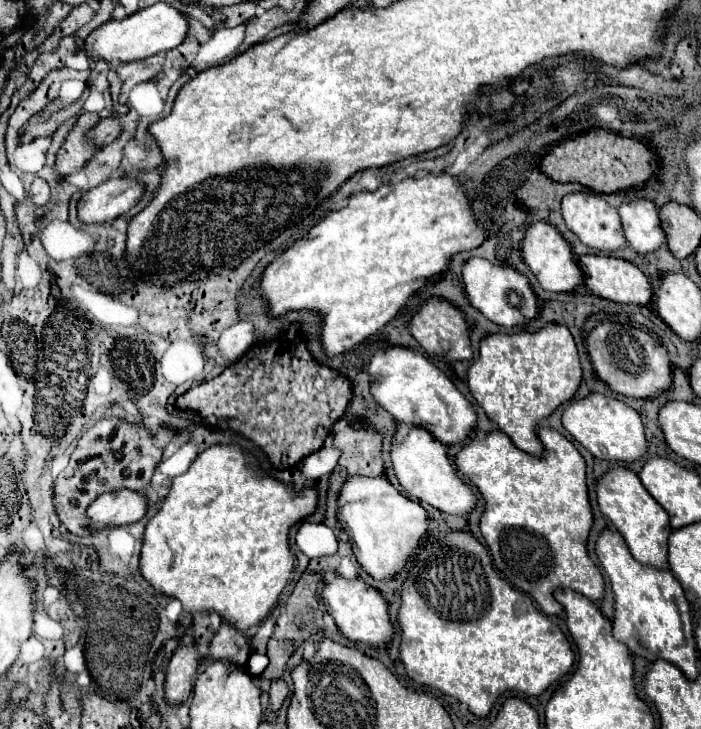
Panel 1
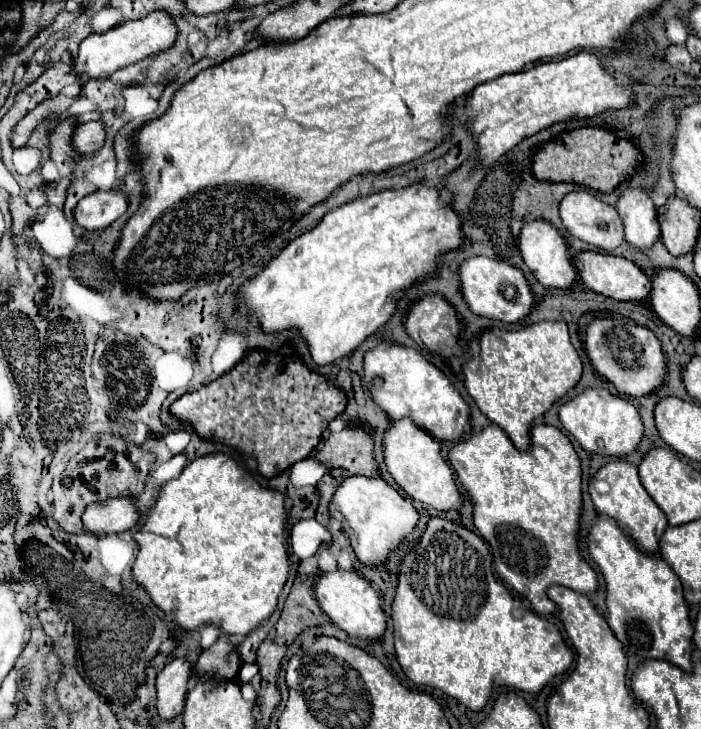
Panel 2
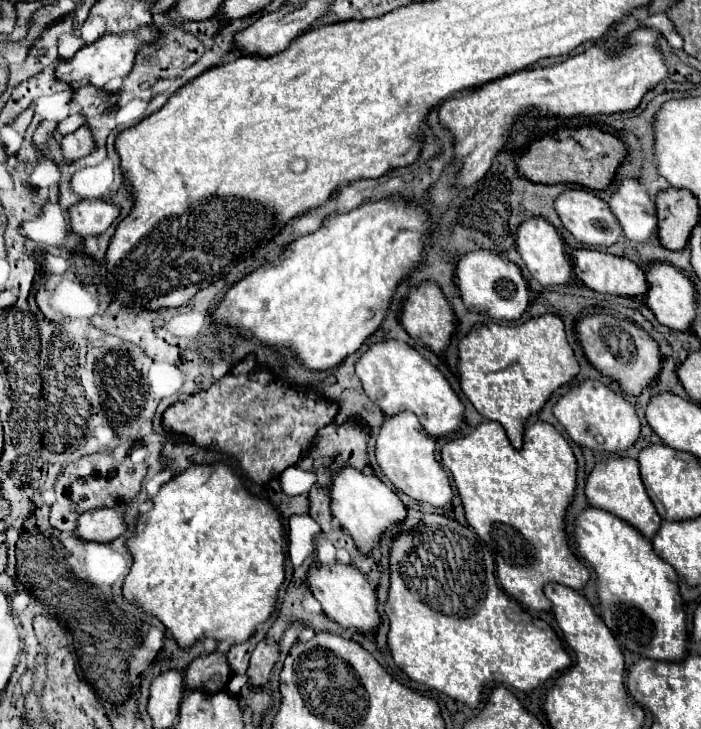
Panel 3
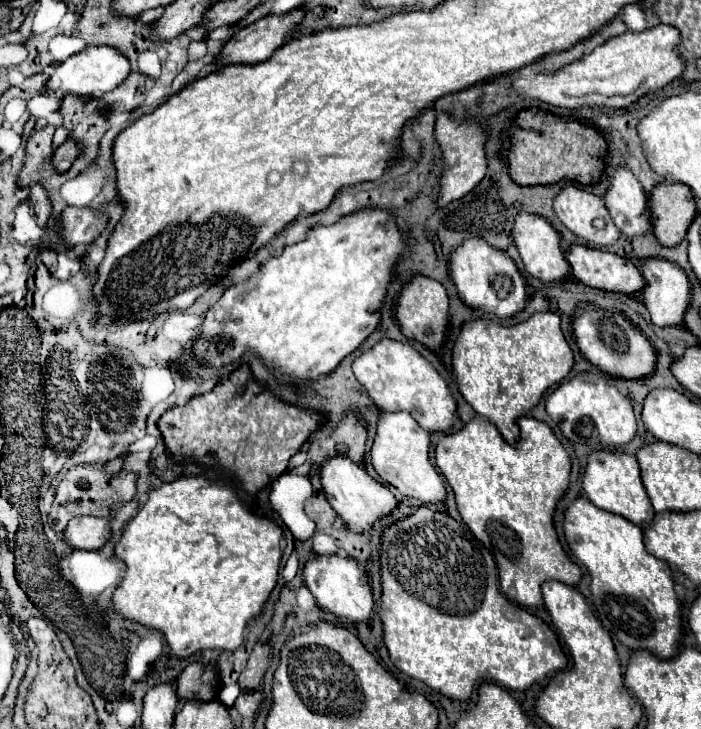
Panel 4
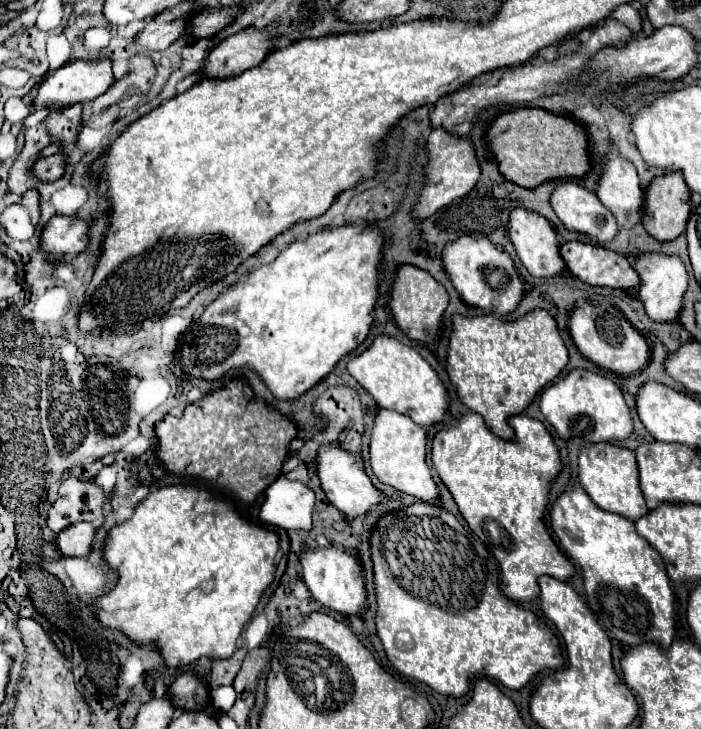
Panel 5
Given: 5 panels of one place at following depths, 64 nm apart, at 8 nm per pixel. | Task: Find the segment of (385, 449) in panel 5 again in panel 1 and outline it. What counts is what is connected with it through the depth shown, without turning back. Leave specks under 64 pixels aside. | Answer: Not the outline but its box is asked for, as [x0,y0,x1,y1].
[390,422,476,516]

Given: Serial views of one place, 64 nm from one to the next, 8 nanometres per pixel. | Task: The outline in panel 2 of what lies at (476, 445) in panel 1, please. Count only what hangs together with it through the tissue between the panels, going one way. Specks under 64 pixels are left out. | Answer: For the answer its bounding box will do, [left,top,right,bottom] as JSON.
[448,424,596,614]

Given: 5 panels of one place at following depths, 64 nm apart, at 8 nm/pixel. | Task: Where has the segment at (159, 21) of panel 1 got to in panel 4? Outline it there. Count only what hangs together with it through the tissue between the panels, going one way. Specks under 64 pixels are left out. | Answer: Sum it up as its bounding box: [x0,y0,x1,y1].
[46,48,130,98]

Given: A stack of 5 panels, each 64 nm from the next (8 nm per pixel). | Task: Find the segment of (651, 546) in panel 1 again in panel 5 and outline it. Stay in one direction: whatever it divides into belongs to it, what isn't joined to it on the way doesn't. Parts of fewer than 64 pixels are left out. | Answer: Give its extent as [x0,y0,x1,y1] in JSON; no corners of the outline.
[578,442,648,520]

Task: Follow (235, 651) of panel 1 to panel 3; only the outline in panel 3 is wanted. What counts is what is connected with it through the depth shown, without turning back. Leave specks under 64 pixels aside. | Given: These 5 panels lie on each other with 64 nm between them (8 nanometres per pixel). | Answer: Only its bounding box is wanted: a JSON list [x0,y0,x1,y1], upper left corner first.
[184,652,230,694]

